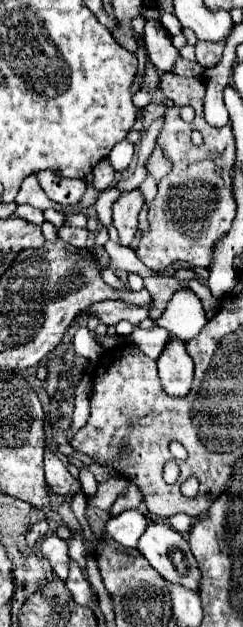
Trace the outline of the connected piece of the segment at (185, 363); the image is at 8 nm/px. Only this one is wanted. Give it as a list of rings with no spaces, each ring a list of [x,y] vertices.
[[[173,338],[167,344],[165,352],[157,360],[157,366],[165,394],[173,398],[181,398],[189,394],[193,380],[193,360],[187,354],[185,344],[181,344],[181,340]]]

